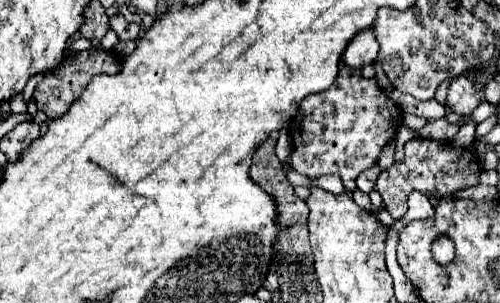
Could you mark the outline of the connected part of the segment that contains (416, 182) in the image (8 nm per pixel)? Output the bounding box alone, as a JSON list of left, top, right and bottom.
[374,136,480,218]

